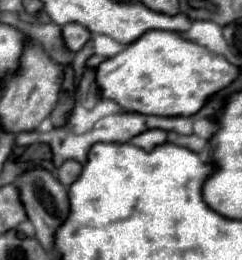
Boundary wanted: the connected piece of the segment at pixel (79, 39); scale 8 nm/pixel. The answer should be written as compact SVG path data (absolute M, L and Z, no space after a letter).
M65 24L63 38L65 38L65 44L69 50L79 52L87 44L87 40L91 38L91 32L81 24Z

